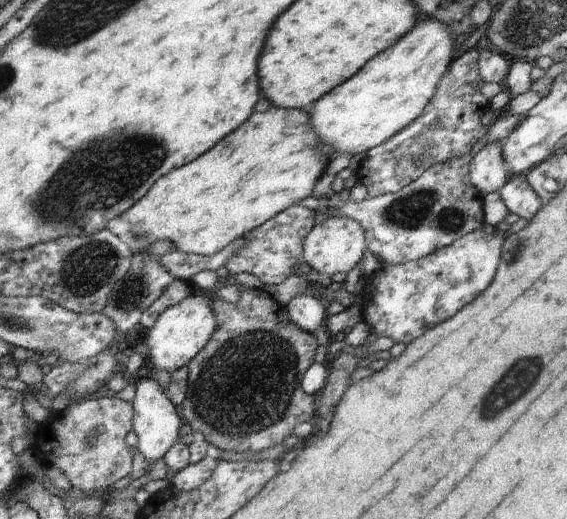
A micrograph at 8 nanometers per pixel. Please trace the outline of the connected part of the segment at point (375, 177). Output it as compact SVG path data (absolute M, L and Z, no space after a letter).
M470 49L456 58L423 114L392 139L366 152L367 158L360 163L355 177L367 188L370 197L403 190L430 167L470 153L486 135L488 127L482 127L482 117L490 109L490 100L480 93L480 83L486 82L479 72L481 53Z

